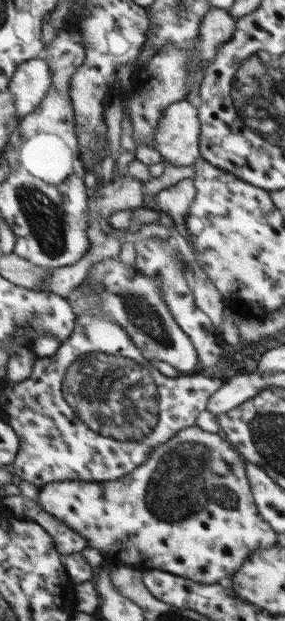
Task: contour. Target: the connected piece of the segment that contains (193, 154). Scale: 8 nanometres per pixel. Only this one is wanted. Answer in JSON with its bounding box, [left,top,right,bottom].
[154,100,200,166]

